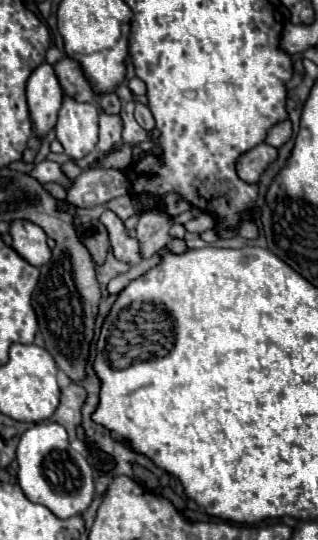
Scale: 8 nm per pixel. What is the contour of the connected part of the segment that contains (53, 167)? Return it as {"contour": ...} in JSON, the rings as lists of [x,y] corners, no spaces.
{"contour":[[[42,160],[32,172],[30,172],[34,178],[38,178],[40,182],[56,182],[60,186],[64,186],[66,190],[72,186],[74,180],[70,180],[68,176],[62,174],[61,165],[58,162],[52,162],[52,160]]]}

